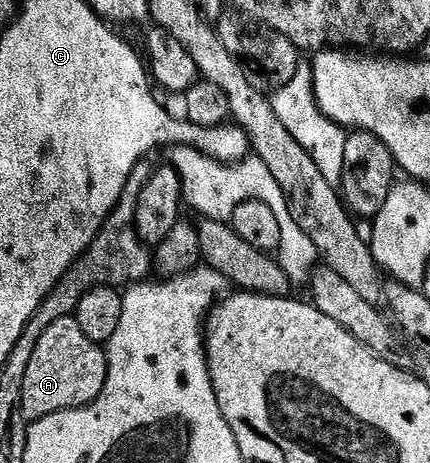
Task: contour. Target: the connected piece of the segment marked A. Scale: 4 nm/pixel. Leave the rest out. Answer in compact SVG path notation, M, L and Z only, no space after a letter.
M75 317L59 318L42 332L42 340L34 348L34 354L30 356L30 364L26 367L26 378L22 380L20 392L19 413L24 414L25 423L37 422L39 418L50 416L59 410L74 410L77 406L89 406L102 392L108 375L108 356L105 347L101 343L90 340L78 328Z

